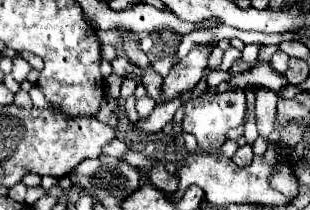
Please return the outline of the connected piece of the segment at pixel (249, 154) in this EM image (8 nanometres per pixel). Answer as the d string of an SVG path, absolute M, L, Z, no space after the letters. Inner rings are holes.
M247 144L247 148L239 148L239 150L233 154L233 162L239 164L239 166L251 164L251 160L253 160L253 150L251 150L249 144Z

